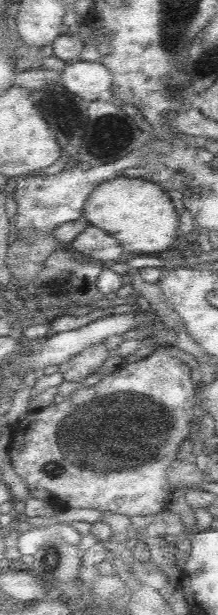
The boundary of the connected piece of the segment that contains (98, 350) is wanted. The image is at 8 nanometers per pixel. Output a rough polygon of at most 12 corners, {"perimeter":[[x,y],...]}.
{"perimeter":[[89,345],[59,365],[69,382],[83,382],[101,368],[112,351]]}

